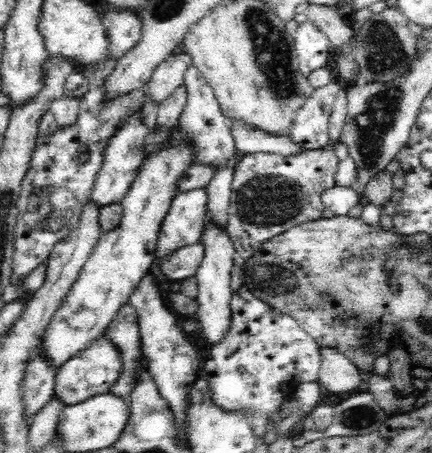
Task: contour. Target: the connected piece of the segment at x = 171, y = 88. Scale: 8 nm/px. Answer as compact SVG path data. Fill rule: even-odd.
M181 50L167 56L152 73L148 83L148 95L153 101L165 101L176 89L184 85L185 70L191 65L192 57Z

